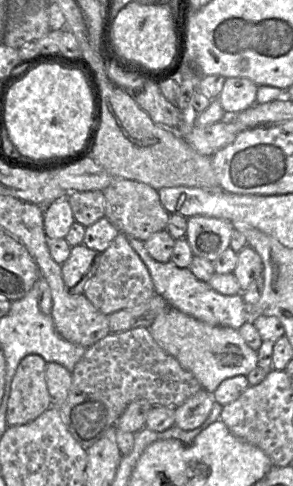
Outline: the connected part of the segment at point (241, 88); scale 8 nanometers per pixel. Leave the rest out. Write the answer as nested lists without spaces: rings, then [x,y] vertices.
[[[246,77],[226,78],[218,100],[226,117],[234,116],[256,104],[258,85]]]

